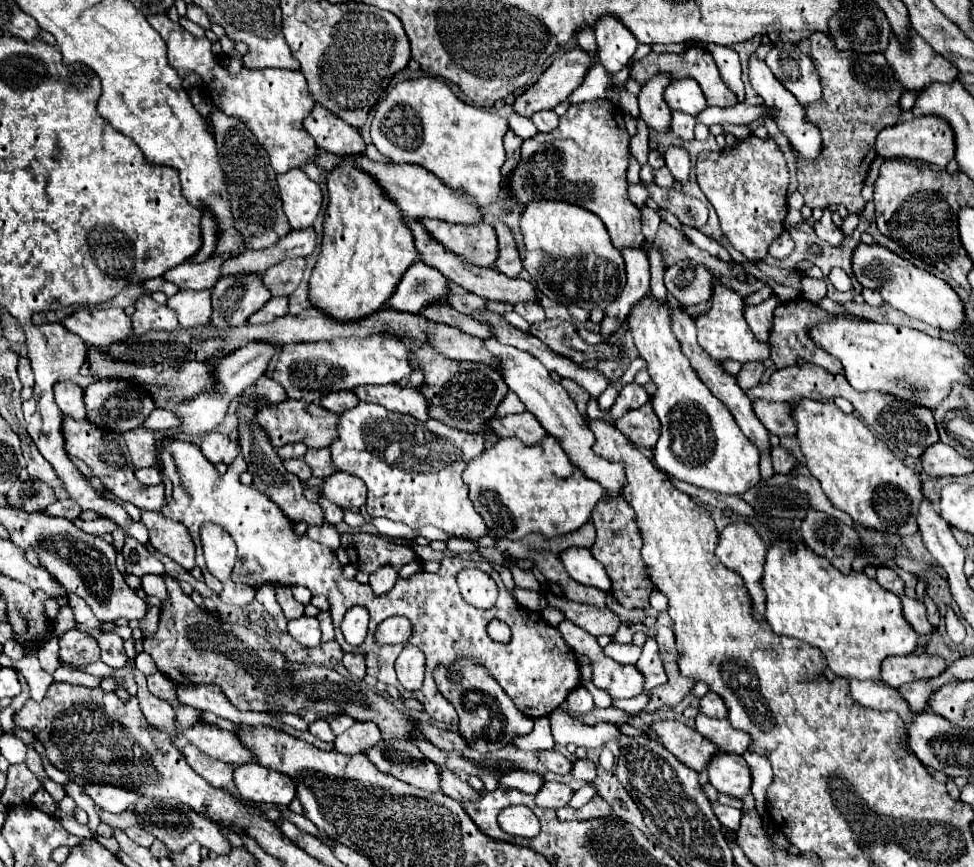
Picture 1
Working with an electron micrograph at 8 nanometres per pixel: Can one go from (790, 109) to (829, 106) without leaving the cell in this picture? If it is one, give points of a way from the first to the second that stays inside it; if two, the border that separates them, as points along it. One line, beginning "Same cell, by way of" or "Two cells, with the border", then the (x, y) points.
Two cells, with the border (793, 148), (805, 160), (815, 159), (820, 154), (822, 148), (821, 133), (815, 125), (806, 121), (804, 107)

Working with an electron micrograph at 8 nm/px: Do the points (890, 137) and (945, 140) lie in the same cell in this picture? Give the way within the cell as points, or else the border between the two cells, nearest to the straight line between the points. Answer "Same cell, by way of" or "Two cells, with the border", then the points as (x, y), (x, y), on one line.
Same cell, by way of (915, 131), (937, 141)

